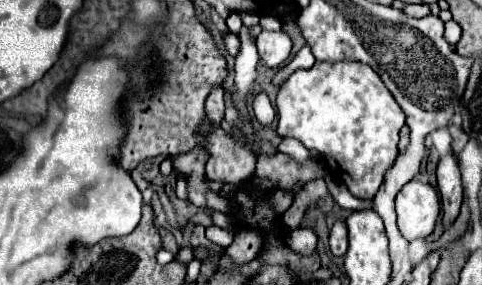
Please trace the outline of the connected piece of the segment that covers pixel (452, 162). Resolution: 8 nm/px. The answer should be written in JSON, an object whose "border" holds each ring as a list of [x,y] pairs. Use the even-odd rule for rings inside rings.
{"border":[[[450,151],[440,163],[438,163],[438,189],[440,189],[440,201],[442,201],[442,221],[452,225],[454,219],[460,213],[460,205],[462,205],[462,181],[460,181],[460,167],[458,167],[458,159],[454,157],[454,153]]]}

